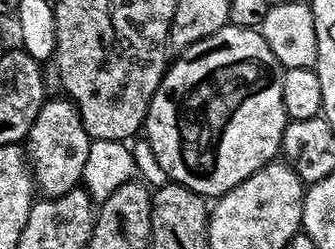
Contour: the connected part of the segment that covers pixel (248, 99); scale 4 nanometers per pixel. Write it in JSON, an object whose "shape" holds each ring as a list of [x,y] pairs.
{"shape":[[[229,24],[216,32],[212,32],[212,36],[204,36],[204,40],[192,44],[187,50],[181,51],[177,57],[178,59],[175,62],[173,59],[167,65],[166,75],[162,77],[156,92],[152,96],[144,123],[144,139],[151,145],[152,152],[155,153],[159,166],[164,168],[164,172],[167,173],[169,181],[179,182],[181,186],[187,186],[189,190],[201,194],[207,200],[217,200],[232,188],[236,188],[236,184],[248,180],[248,176],[252,176],[257,170],[264,168],[269,162],[275,161],[279,157],[284,128],[288,121],[284,100],[282,99],[284,96],[282,71],[284,68],[276,60],[276,56],[272,56],[272,48],[268,48],[261,32]]]}

